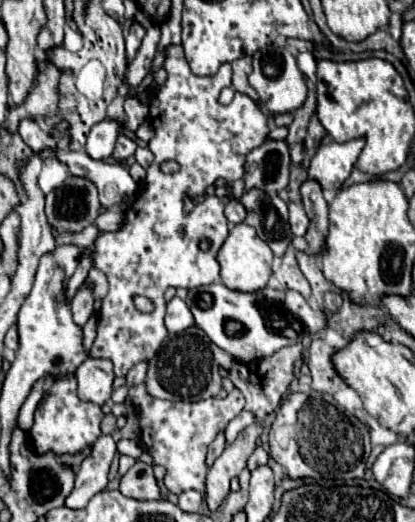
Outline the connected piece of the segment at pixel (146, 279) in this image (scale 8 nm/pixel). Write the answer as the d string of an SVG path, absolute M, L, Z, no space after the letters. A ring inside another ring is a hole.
M166 46L164 50L164 70L168 72L166 82L156 90L152 102L150 102L150 114L148 122L154 130L154 138L148 142L150 152L154 154L152 166L146 170L148 176L140 186L140 194L136 202L126 210L126 220L124 226L116 232L100 232L96 242L84 250L84 256L92 258L92 266L102 270L108 278L110 290L102 300L100 308L100 322L98 322L98 336L90 348L92 358L108 358L114 362L114 374L116 376L126 376L126 372L138 362L138 360L150 360L164 338L168 336L168 330L164 326L164 310L162 310L162 300L164 292L168 286L180 286L180 288L198 288L204 284L212 284L220 280L218 274L218 262L216 262L216 252L220 250L222 242L226 236L222 232L228 232L228 220L224 216L224 206L228 202L228 196L218 198L218 196L208 196L204 202L196 204L194 210L186 216L182 214L184 208L184 198L196 200L198 194L206 194L210 186L218 178L224 178L228 182L240 180L244 176L244 164L246 156L258 148L266 138L268 138L268 118L260 110L254 100L250 100L246 94L234 94L234 100L228 106L222 106L218 102L218 96L222 88L230 86L232 80L232 70L230 64L222 64L220 70L212 76L194 76L188 68L188 60L184 58L182 46ZM164 160L176 160L180 164L180 170L176 174L164 174L160 172L160 162ZM180 228L184 232L220 232L220 238L208 238L208 236L180 236ZM208 238L210 248L202 250L200 240ZM134 296L146 296L154 302L152 312L140 312L134 306Z

